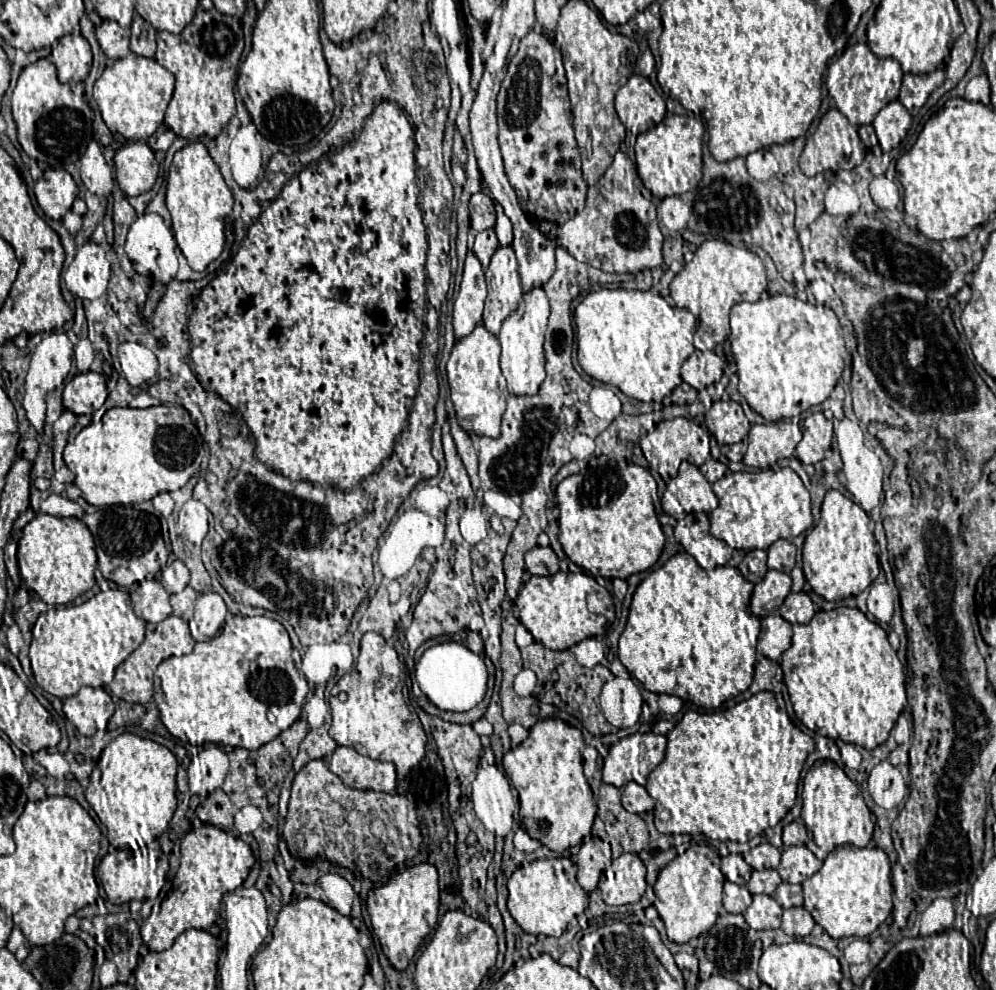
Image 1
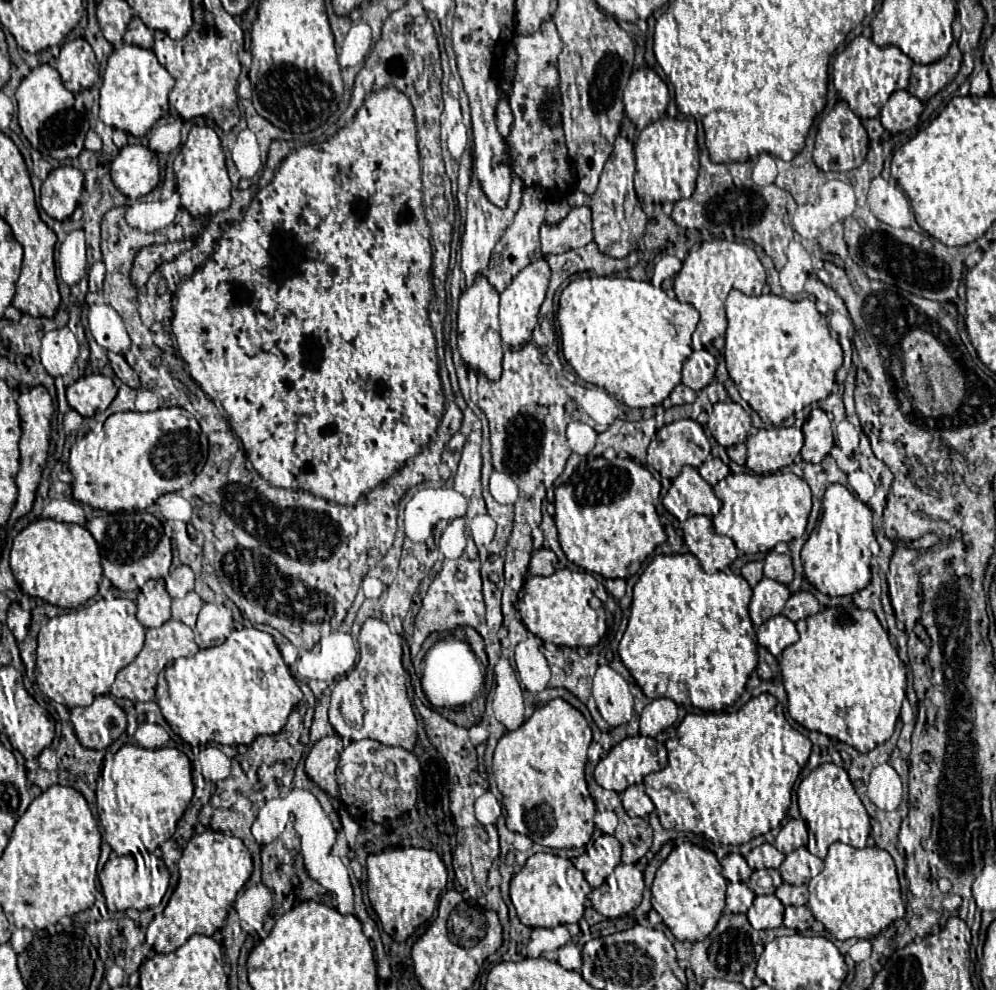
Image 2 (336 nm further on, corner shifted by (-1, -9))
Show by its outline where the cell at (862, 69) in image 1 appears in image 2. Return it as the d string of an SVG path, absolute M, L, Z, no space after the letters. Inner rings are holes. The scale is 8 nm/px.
M865 36L853 38L847 48L833 62L833 78L835 88L843 100L847 100L849 108L861 118L877 118L881 106L895 90L905 90L909 84L909 70L913 60L905 56L897 46L877 46L873 40Z

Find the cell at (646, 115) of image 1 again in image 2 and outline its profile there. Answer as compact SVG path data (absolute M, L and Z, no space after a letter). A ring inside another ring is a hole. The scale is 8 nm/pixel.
M639 68L629 78L623 92L623 104L629 120L637 130L643 130L665 114L669 104L667 84L651 68Z

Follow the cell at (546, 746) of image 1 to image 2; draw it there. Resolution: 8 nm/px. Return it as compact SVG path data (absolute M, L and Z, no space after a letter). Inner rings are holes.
M555 698L545 706L537 708L529 720L517 730L505 732L497 742L493 756L493 774L497 788L503 796L507 828L529 836L533 842L549 848L581 848L591 840L595 802L585 782L587 748L591 744L591 726L585 716L563 698Z

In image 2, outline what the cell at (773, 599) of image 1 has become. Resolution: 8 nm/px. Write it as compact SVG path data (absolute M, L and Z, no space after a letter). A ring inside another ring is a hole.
M763 578L753 588L753 598L749 604L749 614L751 614L755 628L761 626L768 618L781 614L789 596L791 596L791 592L787 590L787 586L775 582L771 578Z

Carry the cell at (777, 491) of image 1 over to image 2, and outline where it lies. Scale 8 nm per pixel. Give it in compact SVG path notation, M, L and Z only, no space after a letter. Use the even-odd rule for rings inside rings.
M793 472L772 474L729 474L715 484L715 496L723 502L713 526L719 534L729 536L743 552L769 552L779 542L791 542L805 534L812 509L812 493L807 482Z

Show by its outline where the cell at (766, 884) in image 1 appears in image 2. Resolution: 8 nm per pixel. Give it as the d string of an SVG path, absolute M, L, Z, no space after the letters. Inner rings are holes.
M768 869L755 870L749 878L749 888L755 892L755 894L773 894L775 892L775 882L771 878Z

